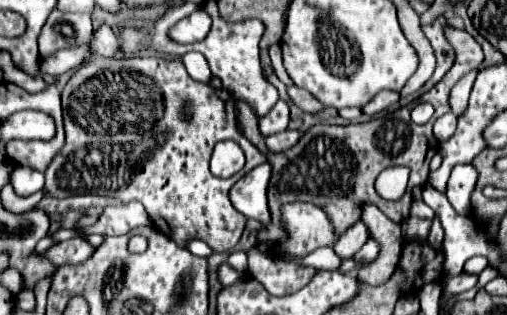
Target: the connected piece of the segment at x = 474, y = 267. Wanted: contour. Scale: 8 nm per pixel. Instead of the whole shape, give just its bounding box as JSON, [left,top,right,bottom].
[463,257,487,275]

